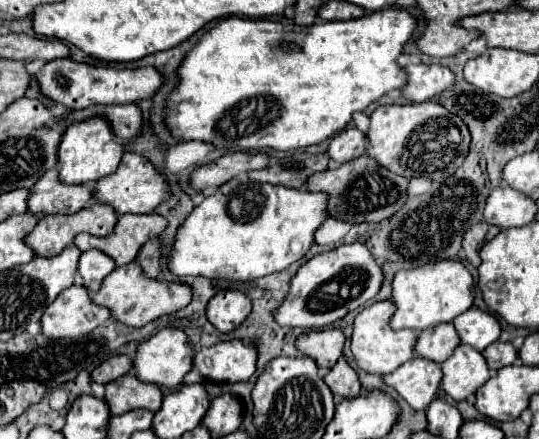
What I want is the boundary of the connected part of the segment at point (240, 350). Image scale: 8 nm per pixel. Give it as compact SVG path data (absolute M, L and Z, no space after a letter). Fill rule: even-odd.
M243 340L219 342L195 354L195 368L211 382L243 382L257 370L257 348Z

